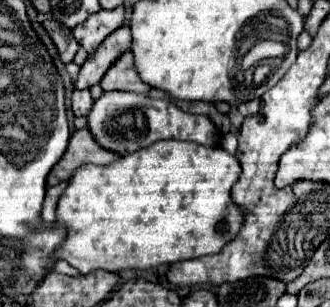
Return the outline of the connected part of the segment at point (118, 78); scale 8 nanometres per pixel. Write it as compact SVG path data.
M125 51L117 57L115 65L103 75L99 85L103 91L133 91L133 93L143 93L143 95L151 89L149 85L141 83L141 79L137 77L131 51Z

